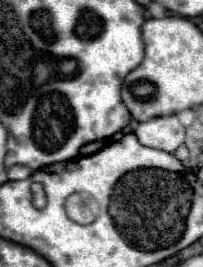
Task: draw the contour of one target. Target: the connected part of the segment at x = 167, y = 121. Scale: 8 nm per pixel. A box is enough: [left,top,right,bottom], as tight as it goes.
[135,115,185,153]

